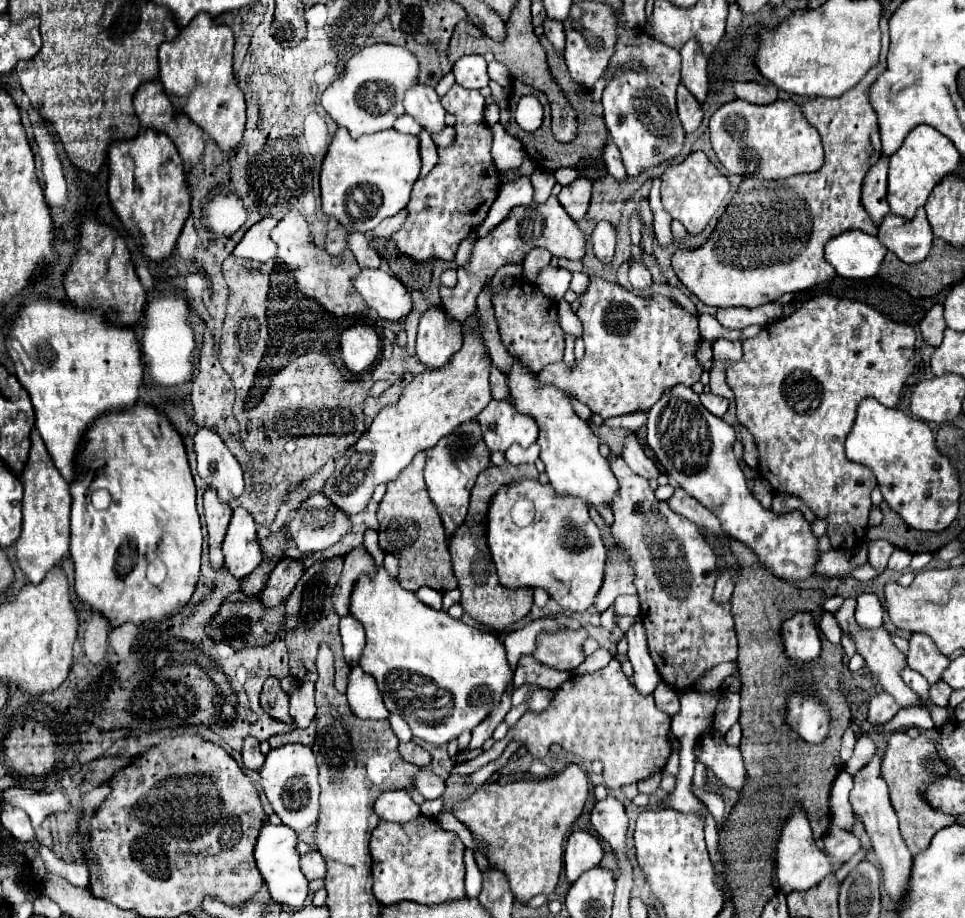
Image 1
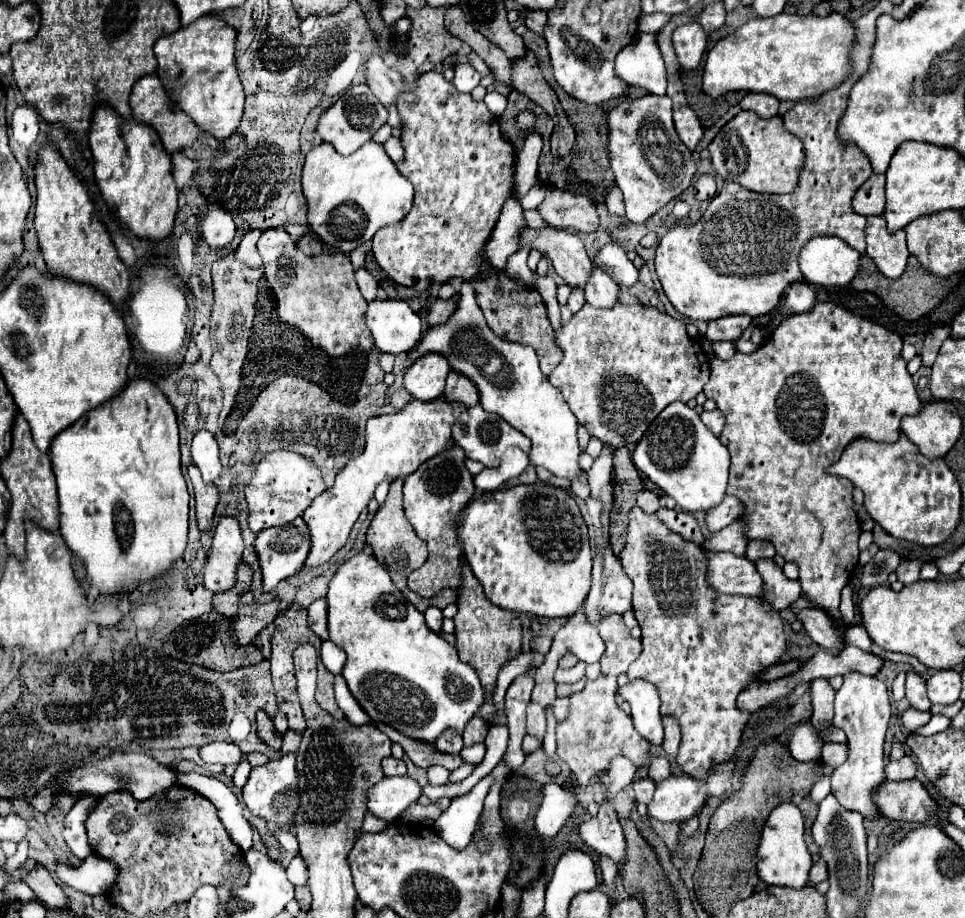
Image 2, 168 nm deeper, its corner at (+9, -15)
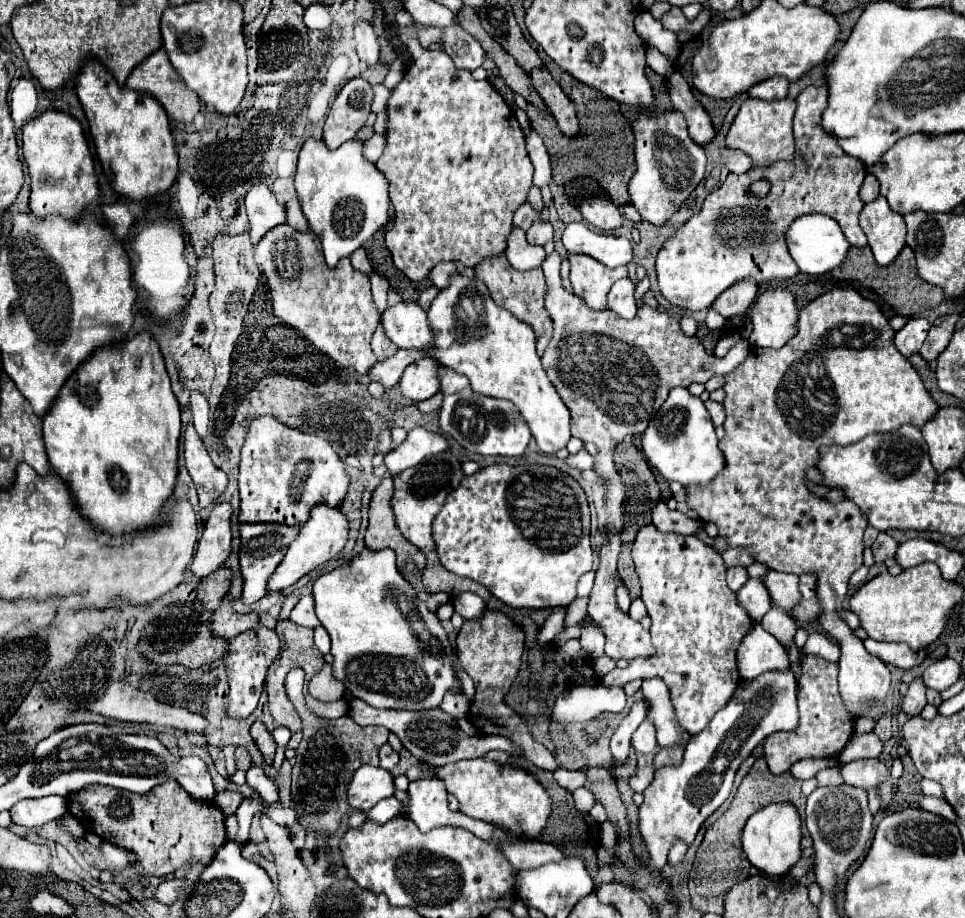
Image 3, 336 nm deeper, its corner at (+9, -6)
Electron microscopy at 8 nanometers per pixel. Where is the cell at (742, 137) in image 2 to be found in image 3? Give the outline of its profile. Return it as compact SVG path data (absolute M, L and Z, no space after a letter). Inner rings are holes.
M785 97L779 101L761 101L761 99L745 99L741 105L729 133L727 147L739 149L753 159L753 167L769 165L775 161L793 161L795 159L795 137L793 137L793 115L795 115L795 99Z

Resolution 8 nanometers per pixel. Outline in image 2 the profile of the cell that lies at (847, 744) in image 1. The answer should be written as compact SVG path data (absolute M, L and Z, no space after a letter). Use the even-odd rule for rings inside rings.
M825 774L825 776L821 776L821 778L815 782L815 786L811 788L811 798L813 798L815 802L821 802L821 800L829 794L829 790L831 790L831 774Z

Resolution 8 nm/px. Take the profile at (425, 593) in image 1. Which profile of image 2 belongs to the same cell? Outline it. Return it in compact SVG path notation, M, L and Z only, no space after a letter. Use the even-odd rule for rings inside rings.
M431 606L425 610L425 622L433 632L441 632L441 620L443 620L443 614L439 608Z

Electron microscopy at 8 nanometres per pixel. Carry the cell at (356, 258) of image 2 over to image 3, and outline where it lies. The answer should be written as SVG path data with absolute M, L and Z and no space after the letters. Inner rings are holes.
M359 249L359 251L355 251L355 253L351 255L351 265L353 265L355 269L359 269L361 273L365 273L365 275L371 275L371 273L373 273L365 249Z

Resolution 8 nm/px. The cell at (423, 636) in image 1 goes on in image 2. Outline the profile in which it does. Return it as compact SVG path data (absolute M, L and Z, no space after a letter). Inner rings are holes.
M355 554L339 566L337 574L329 582L327 610L329 638L347 654L343 678L347 676L351 694L373 720L393 726L397 732L403 732L419 742L435 744L441 732L463 732L469 720L479 714L485 702L485 690L477 678L477 672L459 660L453 644L427 628L423 614L419 614L413 604L407 604L401 590L391 582L387 570L375 558Z

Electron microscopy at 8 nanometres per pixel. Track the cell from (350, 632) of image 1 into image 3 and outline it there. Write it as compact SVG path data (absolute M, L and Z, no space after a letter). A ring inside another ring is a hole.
M315 627L315 645L317 645L317 649L325 655L325 653L329 653L329 635L327 635L327 631L323 629L323 627Z

